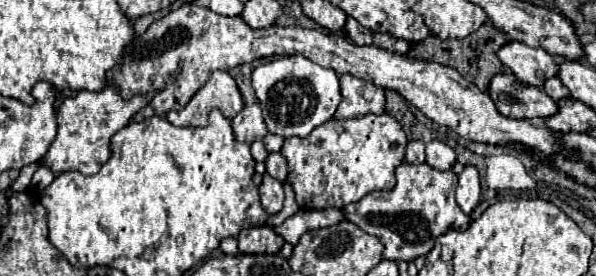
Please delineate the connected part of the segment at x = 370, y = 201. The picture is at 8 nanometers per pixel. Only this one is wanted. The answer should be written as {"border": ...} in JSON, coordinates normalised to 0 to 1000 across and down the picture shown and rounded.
{"border":[[[671,594],[664,609],[664,674],[651,696],[621,696],[611,717],[604,717],[601,732],[591,732],[584,746],[574,754],[574,775],[584,804],[594,804],[601,826],[607,826],[617,848],[628,848],[638,862],[638,877],[644,884],[644,913],[641,928],[648,942],[698,942],[701,928],[715,928],[725,899],[728,899],[728,870],[745,848],[748,833],[782,833],[789,819],[789,790],[768,754],[765,725],[762,725],[762,688],[768,674],[768,638],[758,616],[732,616],[725,601],[711,594]]]}

